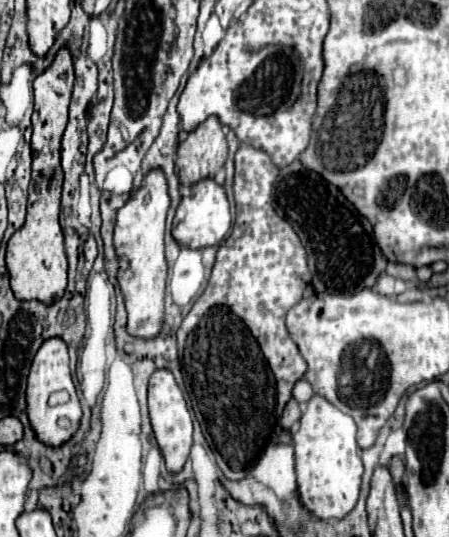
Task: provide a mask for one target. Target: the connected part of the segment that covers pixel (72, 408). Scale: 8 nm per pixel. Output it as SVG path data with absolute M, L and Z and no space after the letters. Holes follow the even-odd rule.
M49 337L43 341L43 345L39 347L33 365L31 365L31 373L27 379L27 415L31 421L31 427L35 429L37 437L43 439L43 443L51 443L51 447L59 447L65 441L71 439L71 435L77 431L79 427L79 419L81 419L81 407L79 407L79 399L75 393L75 385L71 379L71 371L69 371L69 355L67 355L67 343L61 337ZM65 389L71 399L63 405L49 405L49 395L55 391Z

